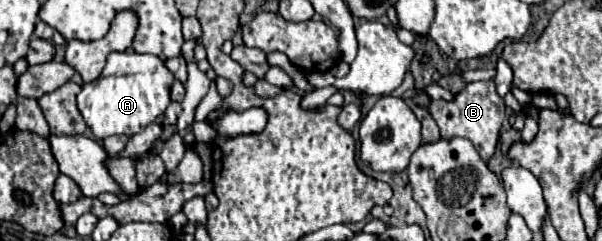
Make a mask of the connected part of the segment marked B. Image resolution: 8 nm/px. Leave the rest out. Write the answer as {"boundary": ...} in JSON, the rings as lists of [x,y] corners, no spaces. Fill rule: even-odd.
{"boundary":[[[477,81],[477,83],[469,83],[467,87],[463,87],[463,91],[451,103],[447,103],[443,99],[433,101],[429,107],[429,113],[433,115],[435,123],[439,125],[441,139],[453,139],[453,137],[469,139],[475,145],[475,149],[479,151],[481,159],[485,163],[489,163],[489,159],[497,151],[499,131],[501,131],[501,123],[505,117],[505,109],[507,107],[505,107],[503,99],[495,91],[495,83],[493,81]]]}

